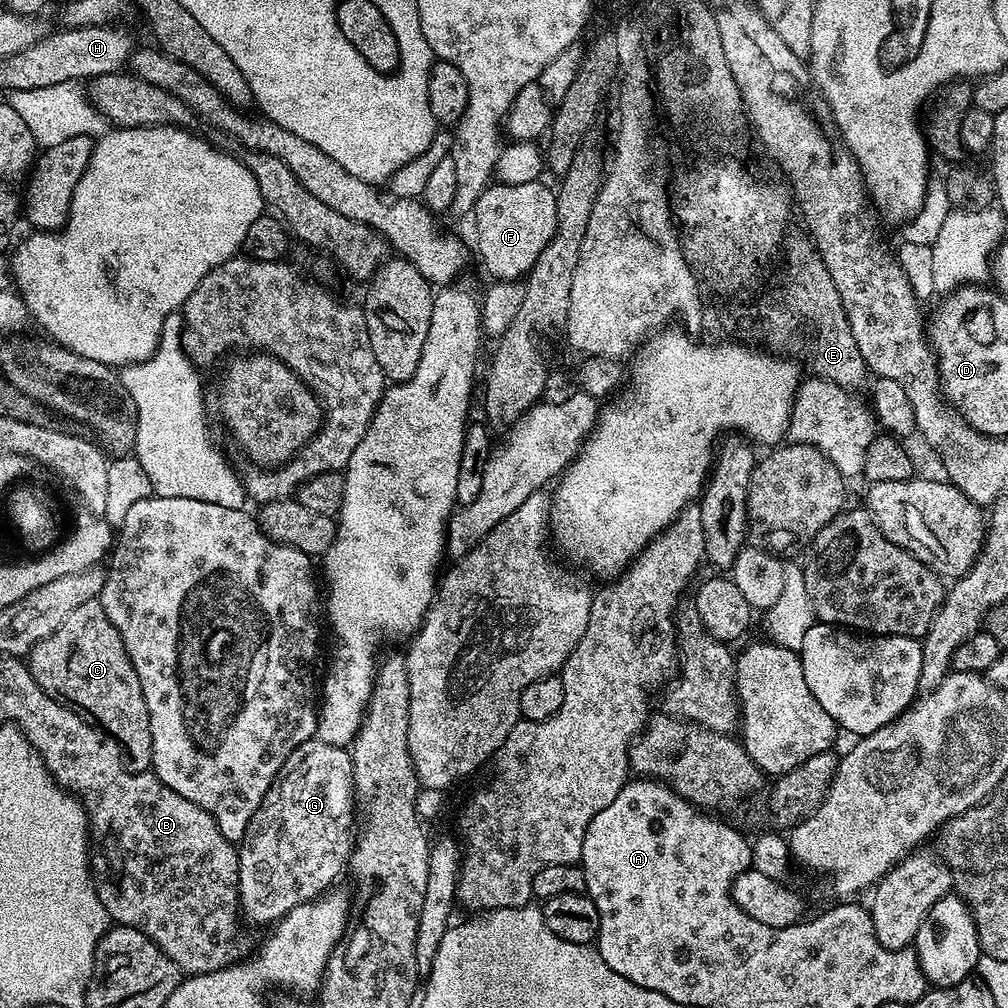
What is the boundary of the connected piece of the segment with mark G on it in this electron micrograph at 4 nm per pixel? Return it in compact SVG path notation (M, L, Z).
M313 738L302 742L302 746L298 746L292 751L290 758L286 758L282 770L274 778L270 790L266 790L266 798L262 798L262 806L258 806L258 810L254 810L254 818L250 818L250 826L246 826L246 834L242 841L242 847L239 849L240 881L236 888L240 891L238 908L242 913L243 919L245 916L252 924L275 925L276 921L283 920L285 914L290 910L294 910L294 906L302 906L308 900L314 900L316 897L323 895L335 885L332 883L334 883L340 875L345 875L348 859L352 856L354 829L358 824L355 795L354 778L352 777L352 754L348 748L335 748L326 742L322 742L319 738Z

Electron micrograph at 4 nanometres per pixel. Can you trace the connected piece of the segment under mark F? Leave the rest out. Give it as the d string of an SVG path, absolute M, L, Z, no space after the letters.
M539 179L532 182L524 182L521 185L506 185L499 182L489 183L488 189L483 192L476 200L476 206L474 209L474 217L476 216L476 248L480 251L480 260L484 263L486 271L492 275L493 281L497 280L515 280L519 281L521 278L527 277L528 271L534 266L534 262L538 262L538 254L542 254L542 250L546 250L546 246L550 242L550 238L554 238L556 233L556 194L550 187L542 184Z

